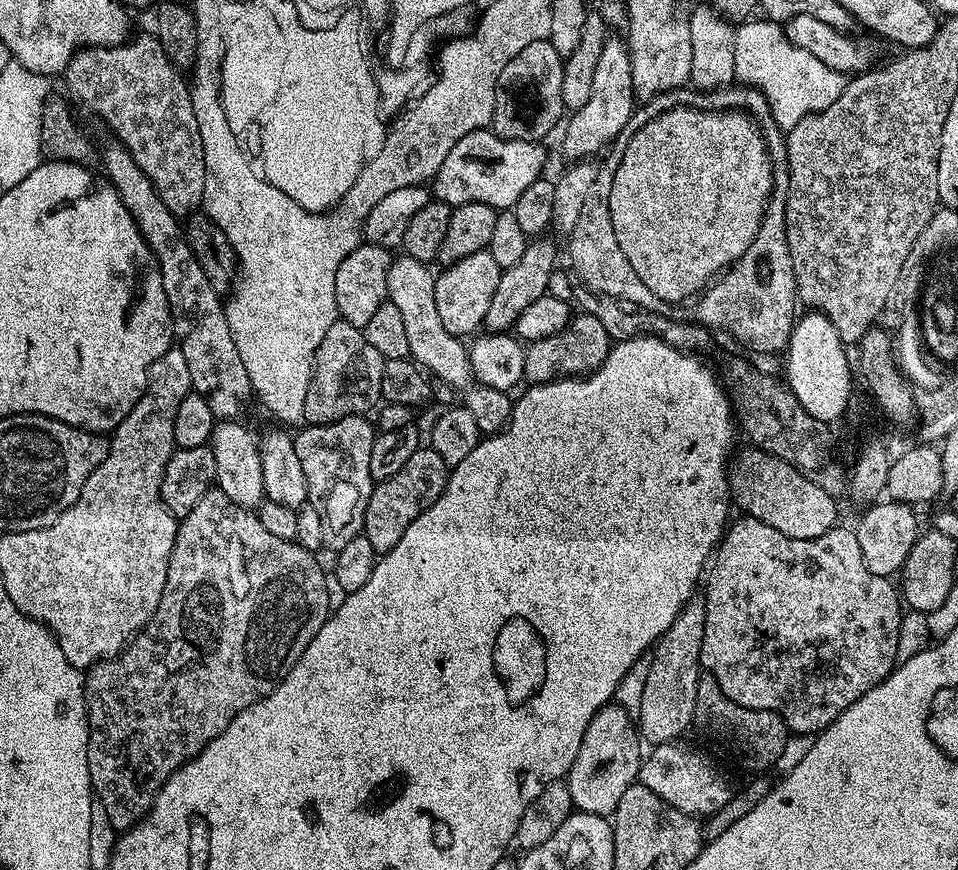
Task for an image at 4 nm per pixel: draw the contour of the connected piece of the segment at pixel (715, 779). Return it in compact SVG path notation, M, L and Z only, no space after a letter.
M673 742L671 744L657 744L651 749L652 753L643 757L640 766L639 783L645 784L654 794L658 794L660 800L665 800L670 806L682 810L686 814L697 818L707 818L712 813L717 812L720 807L725 806L731 799L734 788L728 785L728 780L699 752L696 748L691 748L685 742Z

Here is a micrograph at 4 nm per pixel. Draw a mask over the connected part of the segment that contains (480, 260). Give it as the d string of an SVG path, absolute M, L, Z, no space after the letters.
M485 250L447 265L443 271L436 276L434 286L434 306L438 306L442 326L446 326L446 330L455 336L471 337L477 331L475 328L479 329L483 325L486 310L490 310L490 302L494 302L494 290L498 290L498 278L502 270Z

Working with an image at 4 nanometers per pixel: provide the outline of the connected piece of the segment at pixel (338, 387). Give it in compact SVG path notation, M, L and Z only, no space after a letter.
M337 319L334 326L324 329L322 342L316 345L316 361L310 370L308 389L306 390L306 406L304 419L308 424L329 424L347 416L368 414L381 403L382 397L382 370L384 369L384 356L370 346L361 329L348 324L343 319Z

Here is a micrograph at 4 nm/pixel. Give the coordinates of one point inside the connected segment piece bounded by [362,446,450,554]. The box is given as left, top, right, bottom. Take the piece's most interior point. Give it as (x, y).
(394, 502)

